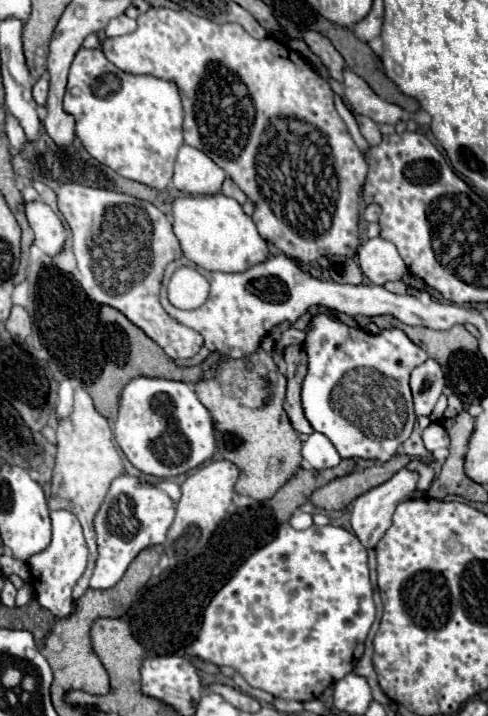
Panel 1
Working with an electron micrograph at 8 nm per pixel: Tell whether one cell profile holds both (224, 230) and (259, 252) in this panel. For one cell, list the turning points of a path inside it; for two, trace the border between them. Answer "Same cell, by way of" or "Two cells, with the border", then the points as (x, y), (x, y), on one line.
Same cell, by way of (250, 239)

